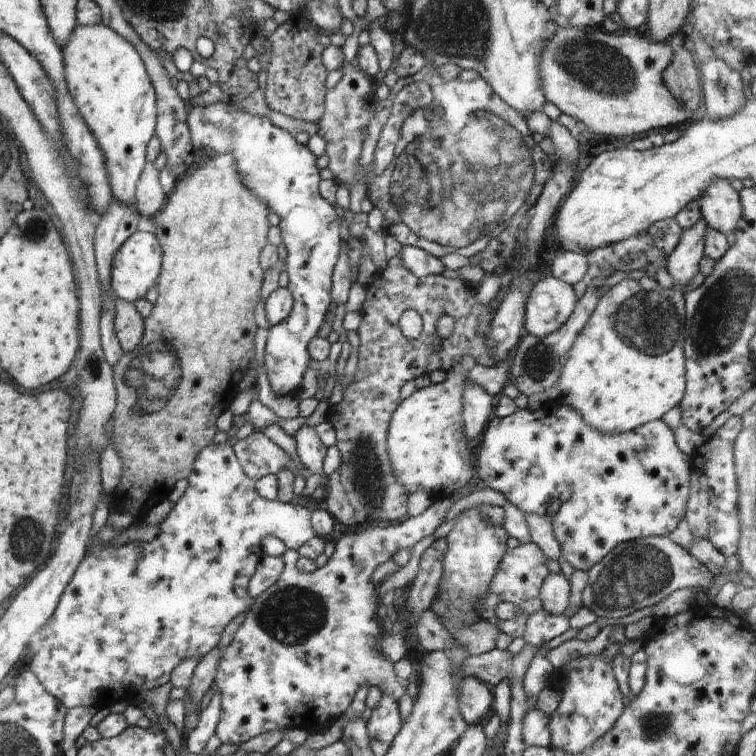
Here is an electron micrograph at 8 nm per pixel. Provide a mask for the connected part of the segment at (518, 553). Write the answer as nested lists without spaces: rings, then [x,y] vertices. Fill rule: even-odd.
[[[524,541],[515,548],[507,549],[503,554],[498,568],[492,577],[490,586],[475,600],[475,610],[480,619],[490,621],[496,625],[500,632],[511,636],[513,639],[522,637],[525,629],[525,620],[543,608],[540,598],[540,589],[544,579],[549,575],[546,567],[547,557],[538,545],[532,541]],[[500,603],[508,603],[513,607],[512,618],[503,621],[496,616],[495,608]]]

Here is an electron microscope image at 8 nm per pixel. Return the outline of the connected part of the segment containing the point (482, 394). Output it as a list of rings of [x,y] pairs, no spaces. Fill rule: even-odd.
[[[465,382],[462,393],[464,434],[470,442],[482,434],[492,414],[492,396],[481,386]]]

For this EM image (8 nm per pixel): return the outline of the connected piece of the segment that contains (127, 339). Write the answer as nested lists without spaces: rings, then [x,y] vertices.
[[[116,299],[114,328],[123,352],[129,353],[138,348],[143,340],[146,320],[141,317],[134,303]]]

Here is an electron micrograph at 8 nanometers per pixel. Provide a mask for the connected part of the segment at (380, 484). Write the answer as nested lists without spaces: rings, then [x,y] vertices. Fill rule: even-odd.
[[[400,257],[387,260],[384,270],[378,272],[373,282],[366,286],[365,301],[360,309],[363,314],[357,333],[360,337],[357,369],[354,380],[343,393],[339,410],[327,410],[327,419],[334,427],[337,436],[336,446],[339,448],[342,464],[336,472],[325,477],[324,484],[327,488],[324,499],[327,511],[340,520],[342,524],[352,526],[364,526],[366,524],[394,524],[400,523],[407,516],[407,500],[409,494],[392,474],[392,465],[387,453],[386,435],[392,413],[400,404],[400,388],[417,376],[425,375],[428,370],[434,368],[448,368],[454,366],[462,359],[462,356],[472,356],[479,365],[494,366],[489,357],[486,346],[486,333],[488,332],[491,318],[495,311],[491,311],[494,301],[484,306],[476,300],[474,292],[470,292],[470,284],[461,279],[446,278],[443,275],[414,276],[406,270]],[[414,309],[423,320],[423,329],[412,341],[408,341],[402,334],[399,318],[405,310]],[[447,314],[454,318],[455,329],[450,336],[442,338],[436,334],[436,321]]]

